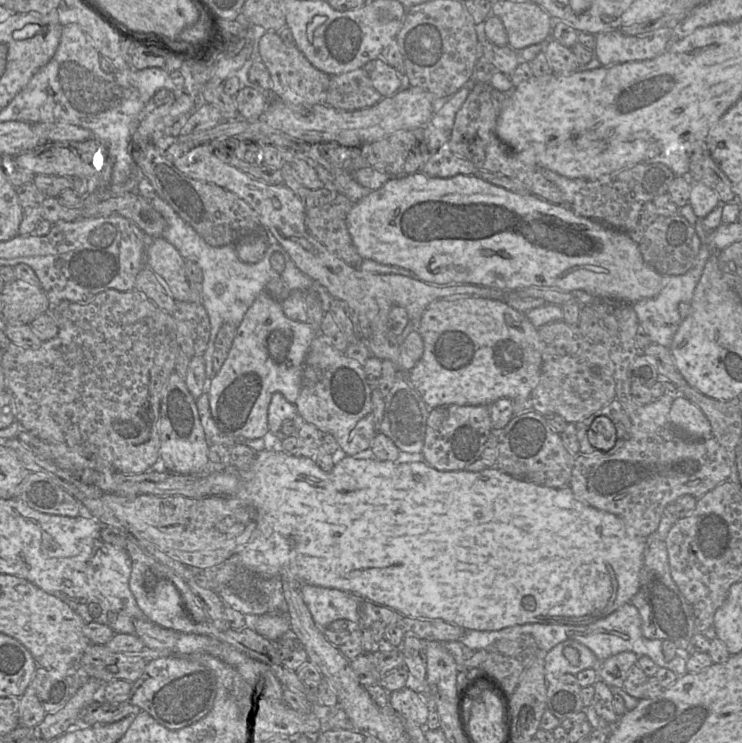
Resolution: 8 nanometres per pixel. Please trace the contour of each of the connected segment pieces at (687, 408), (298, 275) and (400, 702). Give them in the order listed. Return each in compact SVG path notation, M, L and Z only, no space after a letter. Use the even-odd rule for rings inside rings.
M684 396L673 401L669 420L674 429L688 438L703 440L712 436L711 425L706 416Z
M158 195L152 200L152 204L167 223L163 238L172 244L185 260L198 263L203 272L203 281L199 286L200 300L207 310L211 324L210 339L204 353L207 379L212 379L215 339L220 327L225 323L238 327L249 307L253 304L257 296L265 291L265 286L270 280L281 279L291 292L315 290L320 298L324 312L330 311L332 297L323 287L317 285L311 278L305 275L296 266L284 248L275 241L270 241L263 258L259 262L253 264L244 263L238 258L234 245L220 247L209 245ZM275 253L280 253L285 260L285 268L280 273L275 271L271 266L271 258Z
M405 687L390 692L389 698L390 708L402 719L409 719L420 726L426 726L429 709L421 695Z

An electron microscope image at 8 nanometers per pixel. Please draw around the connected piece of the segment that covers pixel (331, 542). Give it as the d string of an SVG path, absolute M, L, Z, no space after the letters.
M268 431L267 435L263 439L252 439L246 441L239 441L240 444L245 444L251 448L255 454L255 458L250 466L244 471L240 472L241 482L238 489L230 496L251 505L256 513L256 527L255 530L249 539L249 541L240 548L235 555L226 561L209 567L205 569L199 569L196 567L190 568L195 577L196 582L210 590L213 590L223 601L224 605L230 608L233 608L244 615L263 615L263 614L273 614L283 611L286 613L286 602L282 591L281 579L287 581L296 581L301 585L301 593L309 605L310 601L316 603L318 608L328 608L333 611L333 613L338 614L338 618L347 619L355 624L358 624L359 621L359 611L358 606L360 600L368 600L374 604L386 606L391 608L405 616L418 619L441 619L447 623L457 625L463 629L476 630L476 631L498 631L514 625L523 625L523 624L534 624L534 623L558 623L558 624L589 624L595 620L609 616L611 613L616 611L619 607L623 606L626 603L629 603L630 599L638 590L638 583L640 578L640 571L643 563L643 555L646 548L646 538L641 538L632 534L631 530L627 527L625 522L608 512L597 510L593 507L590 507L586 504L580 502L571 492L570 488L551 488L542 486L530 481L516 478L511 476L496 467L488 467L480 472L470 472L467 470L462 471L439 471L435 468L428 465L425 461L421 462L411 462L411 463L400 463L392 461L379 461L372 458L356 458L354 456L339 455L336 458L336 463L334 464L333 469L330 472L322 471L318 465L315 463L313 458L305 458L297 454L288 454L281 449L279 449L279 442L284 436L281 434L272 434Z

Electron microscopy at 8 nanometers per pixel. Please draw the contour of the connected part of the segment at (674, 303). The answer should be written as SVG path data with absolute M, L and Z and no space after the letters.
M701 244L698 255L692 267L682 275L662 275L662 290L653 298L645 298L632 303L632 307L637 314L638 323L643 326L650 336L652 343L657 343L669 347L677 332L682 317L678 310L681 302L691 302L695 288L701 278L705 264L714 251L706 244Z

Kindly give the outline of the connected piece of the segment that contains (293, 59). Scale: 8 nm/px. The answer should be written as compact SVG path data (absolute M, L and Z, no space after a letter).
M265 31L257 40L258 54L269 71L274 97L294 108L324 103L330 76L316 69L296 46L286 46L277 32Z

